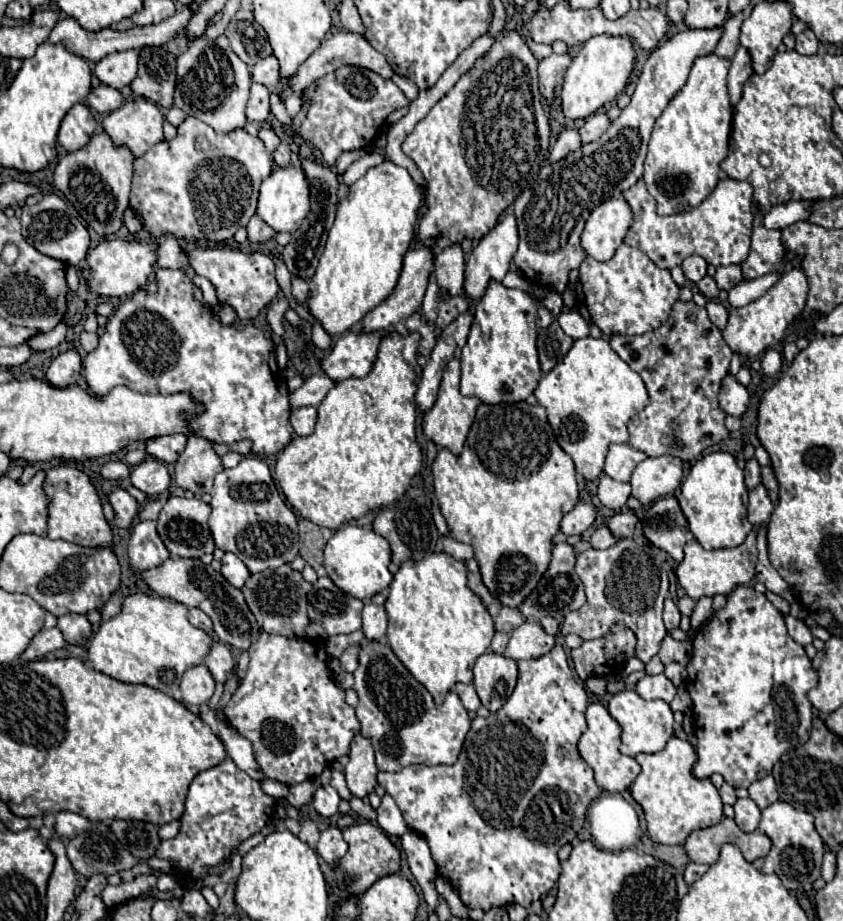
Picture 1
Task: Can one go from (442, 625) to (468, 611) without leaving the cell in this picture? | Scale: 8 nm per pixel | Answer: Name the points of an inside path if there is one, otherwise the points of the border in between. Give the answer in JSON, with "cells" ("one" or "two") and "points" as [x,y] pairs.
{"cells":"one","points":[[460,618],[460,605]]}

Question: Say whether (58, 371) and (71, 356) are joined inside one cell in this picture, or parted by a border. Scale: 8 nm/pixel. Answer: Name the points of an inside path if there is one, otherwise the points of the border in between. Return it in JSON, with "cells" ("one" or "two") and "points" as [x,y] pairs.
{"cells":"one","points":[[59,360]]}

